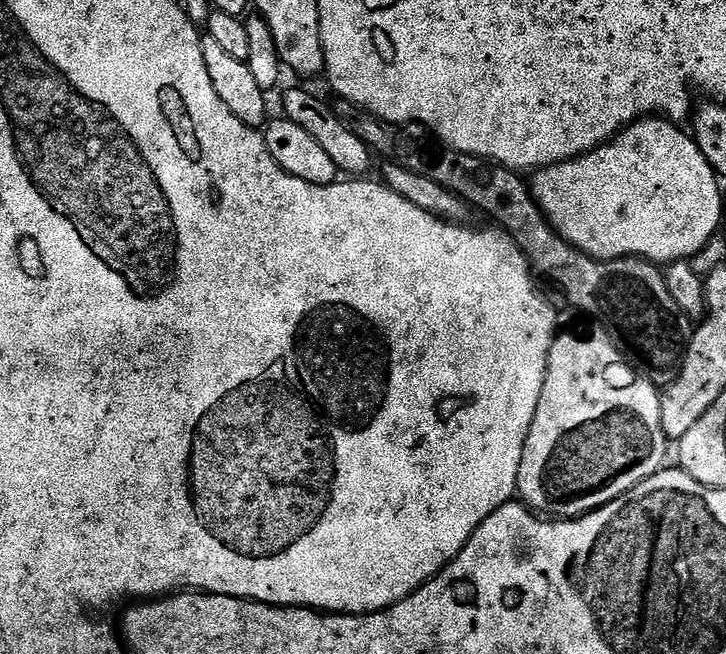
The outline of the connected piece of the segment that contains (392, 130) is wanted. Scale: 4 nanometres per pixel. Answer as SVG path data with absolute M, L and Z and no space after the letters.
M337 99L334 107L341 122L354 134L358 134L358 138L362 138L364 145L377 157L385 156L383 158L385 161L402 166L414 174L423 174L425 178L434 178L438 186L446 186L446 190L450 190L455 196L461 196L475 211L477 208L480 212L489 212L497 220L493 221L524 251L531 275L536 278L541 276L544 280L553 280L564 291L565 298L574 307L589 312L593 316L591 319L599 322L608 333L609 341L613 345L616 343L634 363L640 365L641 370L644 371L641 373L656 382L671 381L679 373L686 345L694 331L694 324L671 297L670 290L667 289L665 273L657 265L643 258L596 260L593 256L588 256L585 252L572 247L567 240L556 235L555 228L549 224L548 219L544 217L544 212L536 205L529 181L523 180L520 177L523 175L519 171L503 168L500 164L484 160L481 156L471 156L447 146L437 146L427 135L411 136L407 127L386 122L370 114L365 108L356 107L349 100Z

